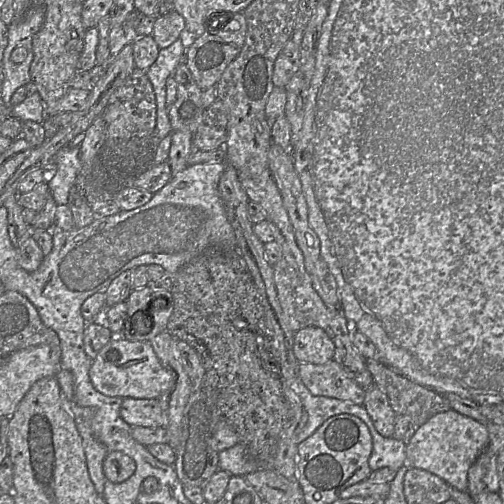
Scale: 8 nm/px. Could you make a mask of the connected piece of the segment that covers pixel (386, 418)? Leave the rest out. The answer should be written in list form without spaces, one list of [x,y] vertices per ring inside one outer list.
[[[375,384],[365,390],[363,406],[376,430],[384,437],[393,437],[396,413],[387,395]]]

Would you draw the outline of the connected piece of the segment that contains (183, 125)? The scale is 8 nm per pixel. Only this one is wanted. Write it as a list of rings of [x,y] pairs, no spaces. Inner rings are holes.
[[[186,62],[177,66],[174,77],[177,82],[177,99],[168,108],[172,130],[195,134],[202,124],[205,112],[202,105],[203,90],[194,81]]]

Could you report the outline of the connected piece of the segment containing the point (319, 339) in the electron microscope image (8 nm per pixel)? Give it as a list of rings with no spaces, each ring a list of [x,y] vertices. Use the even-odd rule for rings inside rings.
[[[304,327],[294,334],[293,352],[299,363],[323,365],[334,357],[335,345],[320,327]]]

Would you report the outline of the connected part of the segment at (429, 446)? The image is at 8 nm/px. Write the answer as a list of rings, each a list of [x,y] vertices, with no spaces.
[[[450,409],[432,416],[417,428],[406,444],[406,465],[428,471],[448,485],[466,491],[468,471],[488,445],[489,433],[485,425]]]

